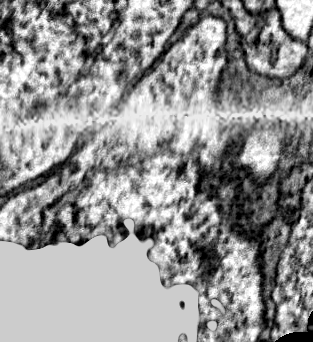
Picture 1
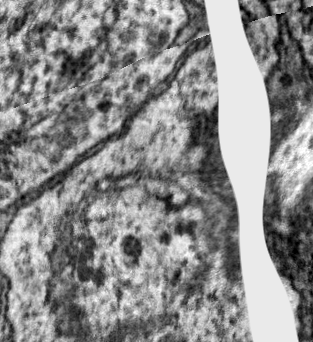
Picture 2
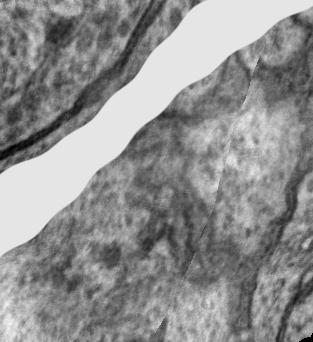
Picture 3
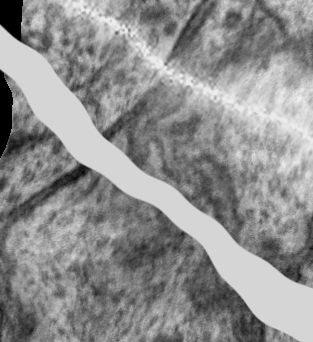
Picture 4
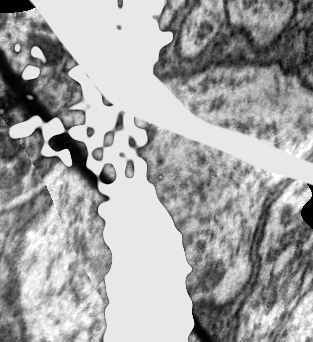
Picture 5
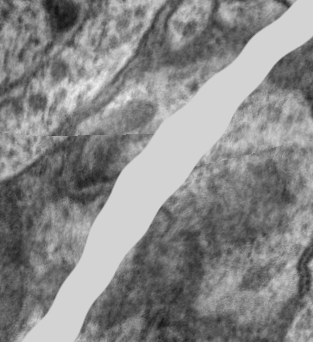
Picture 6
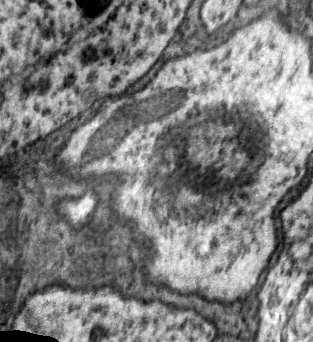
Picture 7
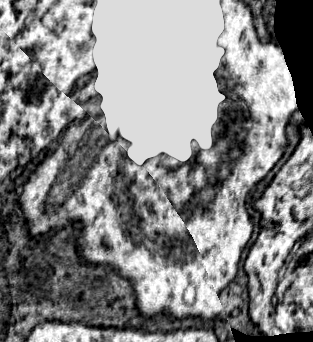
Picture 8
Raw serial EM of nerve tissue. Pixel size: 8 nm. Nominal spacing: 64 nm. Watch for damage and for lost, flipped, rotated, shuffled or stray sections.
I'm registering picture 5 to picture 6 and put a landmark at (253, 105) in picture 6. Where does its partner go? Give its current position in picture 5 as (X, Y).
(232, 78)

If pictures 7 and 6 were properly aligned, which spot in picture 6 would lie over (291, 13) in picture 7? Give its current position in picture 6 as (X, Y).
(291, 61)

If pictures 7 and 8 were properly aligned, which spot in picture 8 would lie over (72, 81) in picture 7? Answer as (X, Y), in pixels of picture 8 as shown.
(37, 109)

